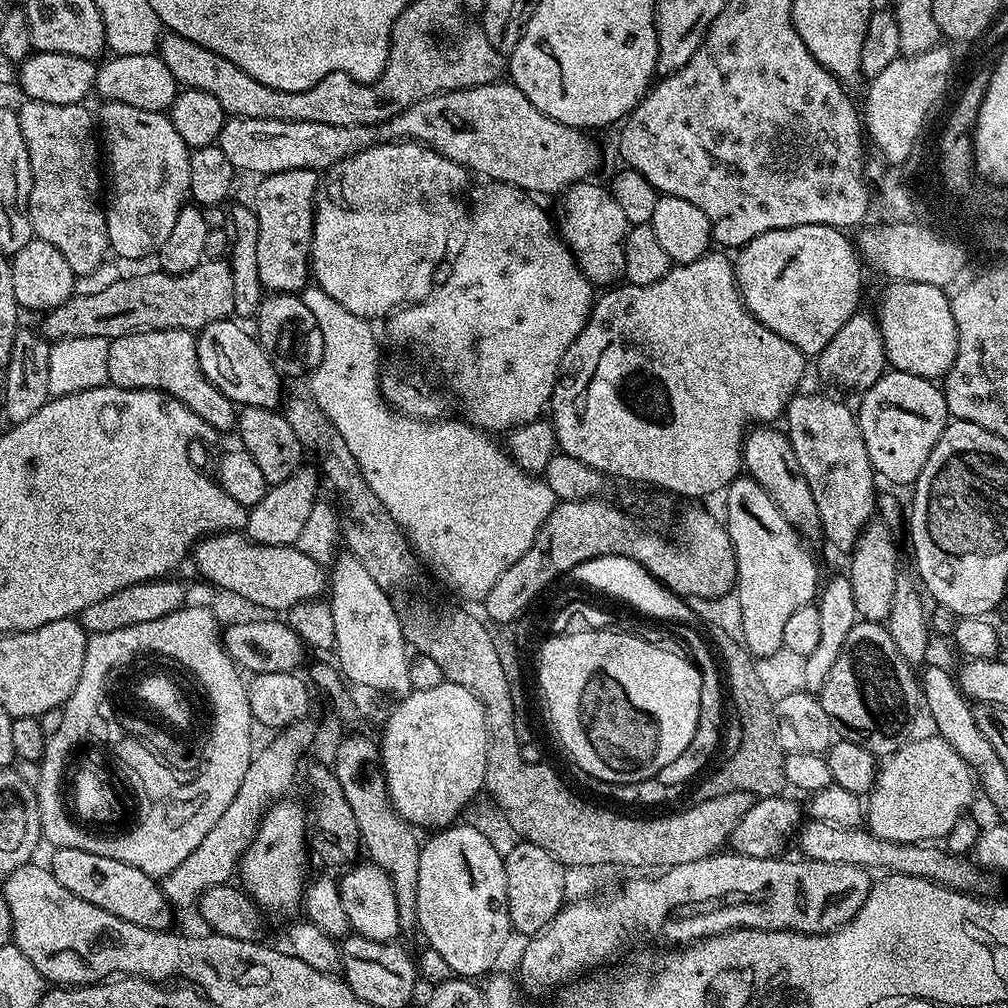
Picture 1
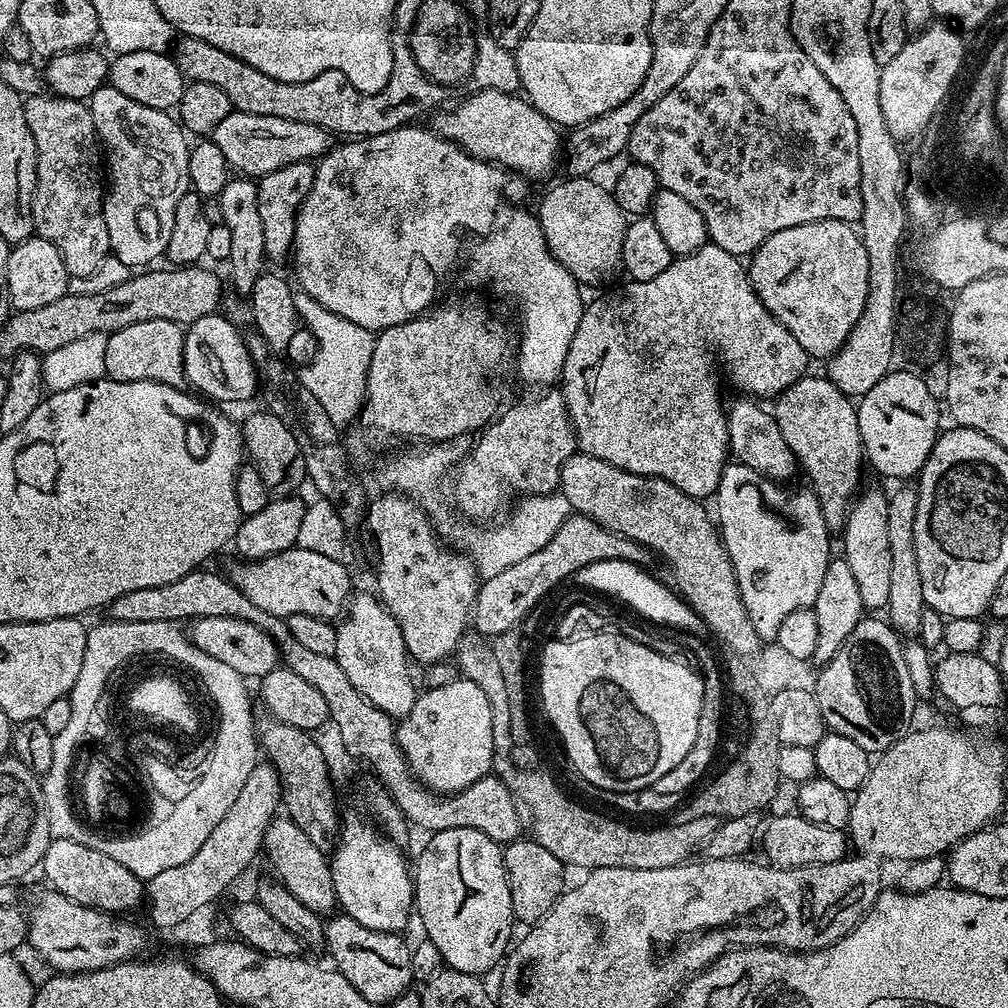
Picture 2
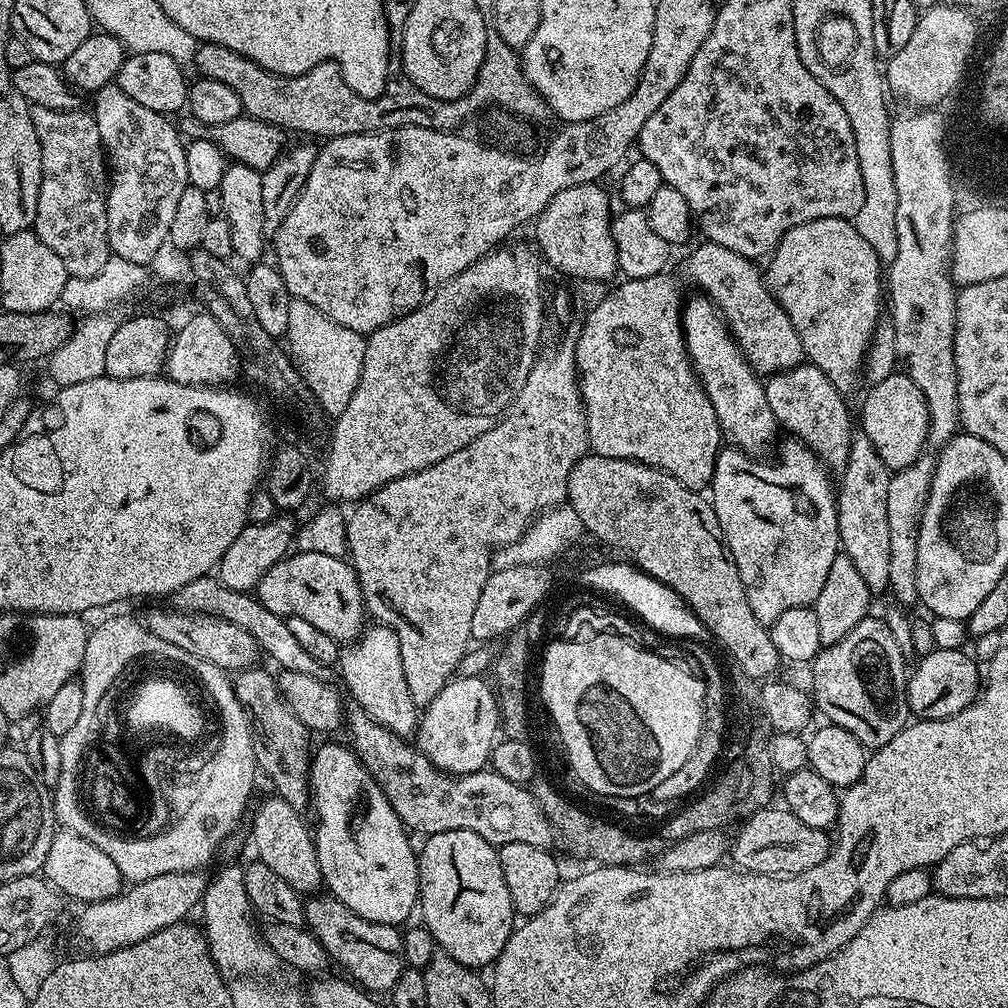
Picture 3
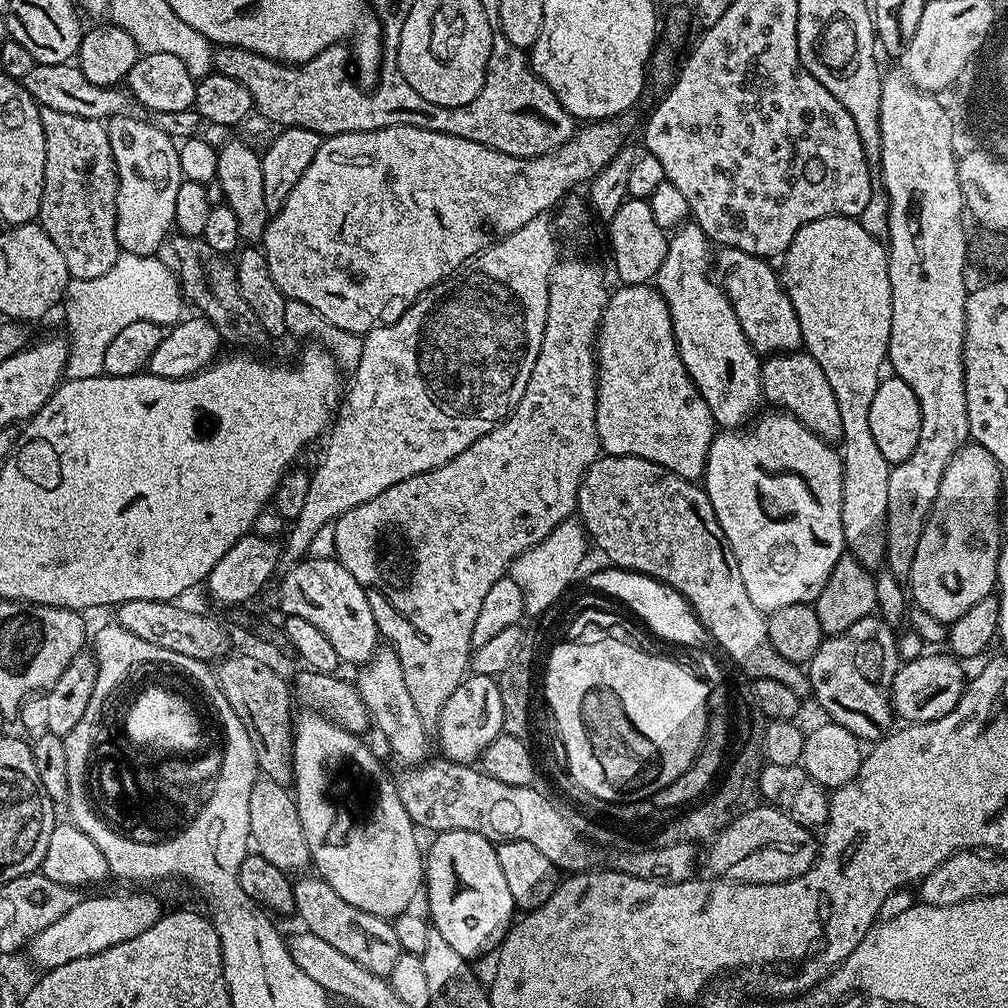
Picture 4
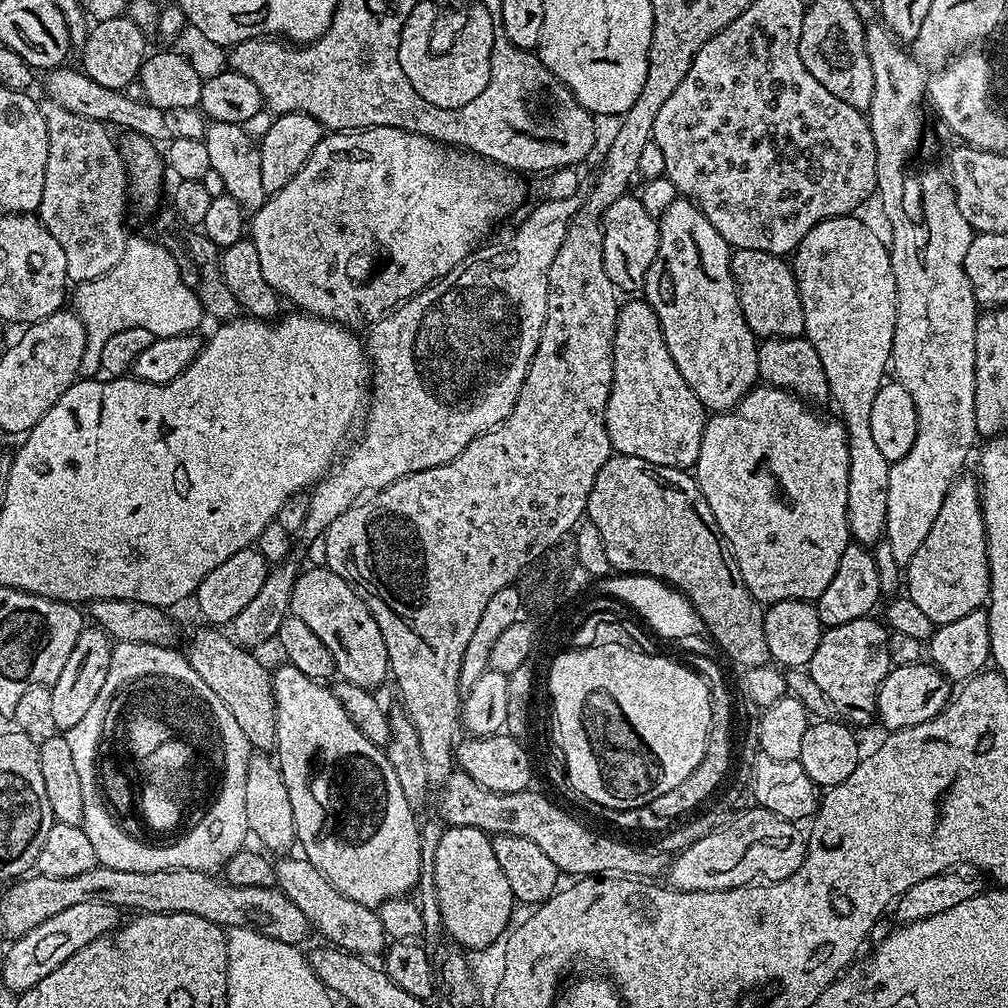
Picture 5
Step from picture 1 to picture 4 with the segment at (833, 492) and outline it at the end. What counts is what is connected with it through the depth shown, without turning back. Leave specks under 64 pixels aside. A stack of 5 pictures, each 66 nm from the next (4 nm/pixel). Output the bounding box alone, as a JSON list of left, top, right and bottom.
[760,351,842,441]

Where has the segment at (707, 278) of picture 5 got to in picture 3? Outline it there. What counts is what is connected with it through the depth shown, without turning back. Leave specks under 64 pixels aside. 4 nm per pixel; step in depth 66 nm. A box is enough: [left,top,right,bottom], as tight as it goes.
[682,294,778,457]

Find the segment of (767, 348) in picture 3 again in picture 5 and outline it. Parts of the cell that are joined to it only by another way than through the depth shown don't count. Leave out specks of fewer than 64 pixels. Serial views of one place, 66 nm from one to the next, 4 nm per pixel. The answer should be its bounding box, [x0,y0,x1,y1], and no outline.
[732,249,804,339]

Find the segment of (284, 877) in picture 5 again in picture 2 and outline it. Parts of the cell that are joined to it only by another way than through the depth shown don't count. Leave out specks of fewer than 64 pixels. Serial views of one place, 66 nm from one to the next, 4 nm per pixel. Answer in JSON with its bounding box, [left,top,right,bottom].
[324,914,414,1006]

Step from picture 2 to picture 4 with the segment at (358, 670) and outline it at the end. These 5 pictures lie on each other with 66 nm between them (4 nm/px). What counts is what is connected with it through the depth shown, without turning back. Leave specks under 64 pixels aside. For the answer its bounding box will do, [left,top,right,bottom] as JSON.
[355,646,428,766]

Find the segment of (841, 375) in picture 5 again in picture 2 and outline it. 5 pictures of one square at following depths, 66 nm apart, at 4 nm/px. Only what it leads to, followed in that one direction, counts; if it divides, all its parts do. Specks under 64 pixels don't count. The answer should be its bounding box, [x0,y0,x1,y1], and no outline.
[747,220,890,609]

